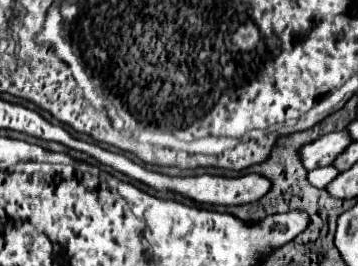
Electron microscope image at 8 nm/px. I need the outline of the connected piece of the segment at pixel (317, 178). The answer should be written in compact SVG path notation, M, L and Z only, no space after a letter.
M329 165L329 167L319 167L319 169L309 171L307 177L309 177L309 183L311 185L315 185L319 189L325 189L337 175L339 175L339 171L333 165Z

